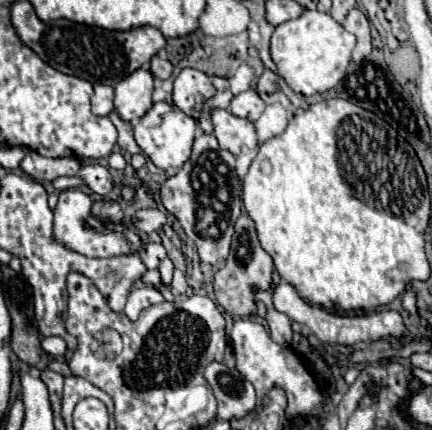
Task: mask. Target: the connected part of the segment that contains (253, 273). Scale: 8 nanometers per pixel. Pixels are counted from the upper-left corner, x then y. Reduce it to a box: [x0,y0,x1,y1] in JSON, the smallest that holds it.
[214,215,274,317]

